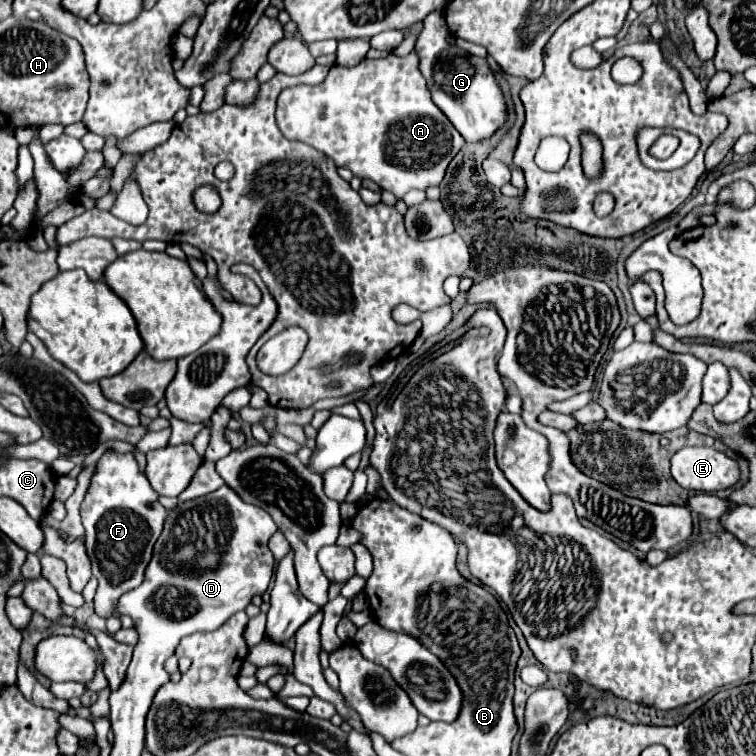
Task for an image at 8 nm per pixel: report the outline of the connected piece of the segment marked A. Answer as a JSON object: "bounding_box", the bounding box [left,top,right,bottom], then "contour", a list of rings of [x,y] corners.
{"bounding_box":[277,52,465,198],"contour":[[[411,52],[409,56],[395,56],[395,54],[389,54],[385,58],[377,58],[377,60],[361,60],[357,66],[333,66],[327,74],[327,78],[319,84],[319,86],[293,86],[293,88],[285,88],[281,94],[279,94],[279,100],[277,100],[277,124],[279,124],[279,130],[283,132],[285,138],[289,140],[297,140],[297,142],[305,142],[313,148],[317,148],[319,152],[323,152],[325,156],[329,156],[337,168],[349,168],[353,172],[353,176],[357,178],[369,178],[373,180],[375,184],[379,184],[383,190],[387,192],[393,192],[397,198],[403,198],[409,190],[413,188],[419,188],[419,190],[427,190],[429,186],[439,186],[443,176],[445,176],[445,170],[449,166],[449,162],[455,158],[455,154],[463,148],[465,140],[461,138],[461,134],[453,128],[453,124],[447,120],[447,116],[435,106],[435,102],[431,100],[431,92],[429,92],[429,86],[419,70],[419,56],[417,52]]]}

